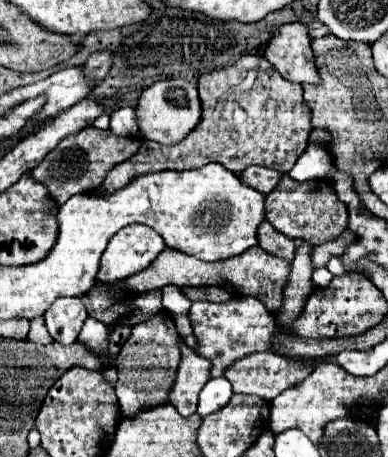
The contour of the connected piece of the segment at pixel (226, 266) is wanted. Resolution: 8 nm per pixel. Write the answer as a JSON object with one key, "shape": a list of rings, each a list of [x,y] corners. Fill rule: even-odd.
{"shape":[[[259,245],[243,251],[237,257],[213,261],[213,263],[195,259],[193,255],[185,255],[177,249],[167,247],[165,251],[159,253],[159,257],[145,271],[131,275],[125,281],[119,281],[117,287],[129,287],[129,291],[145,293],[151,289],[161,289],[165,285],[177,285],[177,287],[211,287],[211,285],[223,287],[223,285],[231,285],[235,289],[235,293],[257,297],[263,301],[263,305],[271,313],[277,313],[277,309],[281,309],[281,305],[283,305],[283,287],[287,285],[289,271],[291,271],[289,261],[263,251]]]}

